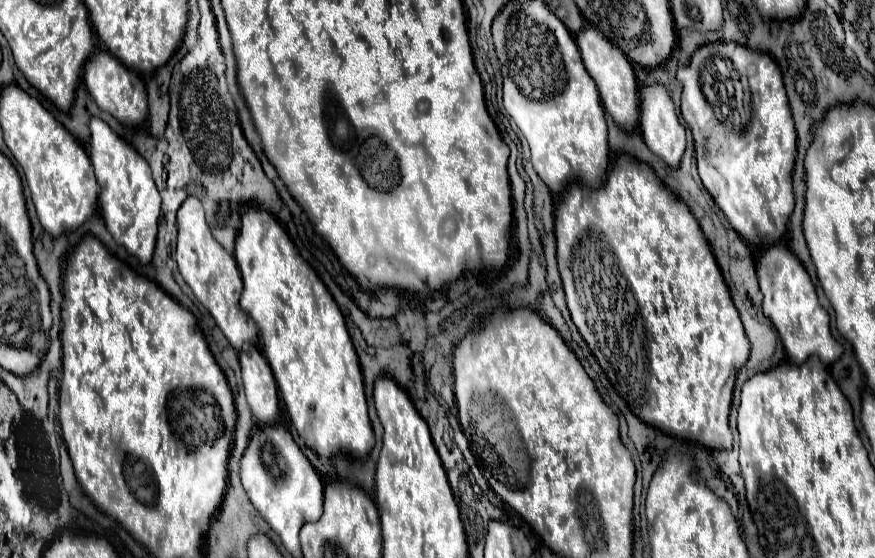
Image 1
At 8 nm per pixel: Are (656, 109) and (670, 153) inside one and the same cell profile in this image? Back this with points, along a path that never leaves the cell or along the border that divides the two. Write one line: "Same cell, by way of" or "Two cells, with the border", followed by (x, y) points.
Same cell, by way of (659, 126)

